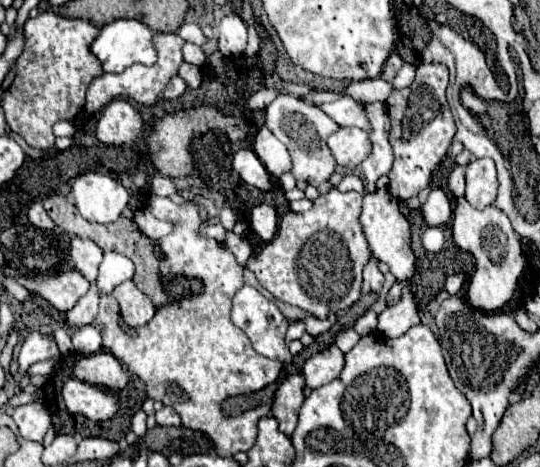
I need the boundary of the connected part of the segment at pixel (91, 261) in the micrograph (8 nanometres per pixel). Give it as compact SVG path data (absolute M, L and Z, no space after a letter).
M74 237L70 239L70 261L78 273L82 273L90 283L94 283L102 261L102 249L90 239Z

